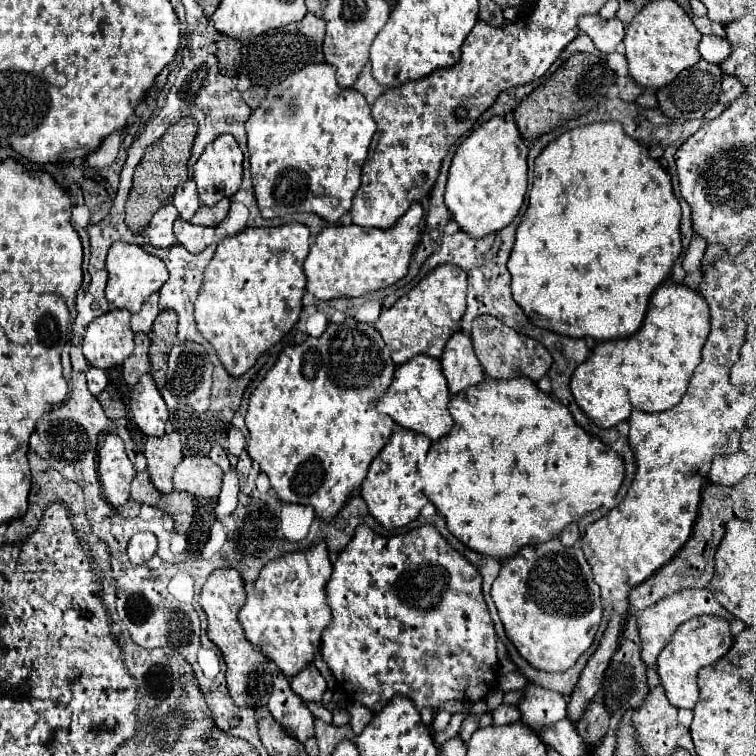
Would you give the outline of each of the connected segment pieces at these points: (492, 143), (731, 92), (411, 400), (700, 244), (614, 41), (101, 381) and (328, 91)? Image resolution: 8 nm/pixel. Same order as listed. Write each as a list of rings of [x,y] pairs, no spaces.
[[[493,116],[475,128],[455,150],[445,204],[461,230],[473,238],[491,234],[511,224],[523,206],[527,190],[527,144],[511,118]]]
[[[723,76],[723,86],[721,86],[719,102],[725,104],[725,106],[729,106],[743,92],[745,92],[745,86],[743,86],[743,82],[737,76]]]
[[[419,354],[419,356],[411,358],[407,364],[397,366],[391,386],[387,388],[385,396],[377,402],[377,410],[391,416],[399,426],[421,432],[435,442],[441,436],[449,434],[449,430],[453,426],[451,414],[447,410],[449,396],[451,396],[451,392],[443,378],[441,362],[437,358]]]
[[[693,232],[691,236],[691,242],[689,242],[689,248],[687,248],[687,254],[683,258],[683,268],[685,272],[693,272],[701,266],[701,260],[703,260],[703,254],[705,254],[705,246],[707,242],[703,240],[703,236],[699,236],[697,232]]]
[[[599,14],[583,16],[579,22],[579,28],[595,42],[597,50],[607,54],[615,52],[625,36],[625,24],[619,18],[605,20]]]
[[[89,368],[87,370],[87,384],[89,384],[89,392],[93,396],[99,396],[103,392],[103,388],[107,386],[107,374],[105,370],[99,370],[99,368]]]
[[[319,62],[319,64],[309,64],[305,68],[301,68],[299,72],[287,76],[283,82],[279,82],[277,86],[271,86],[267,96],[261,100],[259,108],[255,108],[249,116],[249,120],[245,122],[245,130],[247,130],[247,146],[249,146],[249,162],[251,162],[251,178],[253,178],[253,188],[255,188],[255,196],[257,196],[257,204],[259,210],[263,214],[263,218],[281,218],[293,212],[313,212],[317,216],[321,216],[327,222],[337,222],[349,208],[351,208],[351,200],[355,196],[355,192],[359,190],[361,184],[361,166],[367,158],[369,152],[369,144],[371,138],[375,134],[375,120],[371,118],[371,108],[367,104],[367,100],[363,98],[363,94],[359,94],[355,88],[341,88],[335,82],[335,68],[327,62]]]

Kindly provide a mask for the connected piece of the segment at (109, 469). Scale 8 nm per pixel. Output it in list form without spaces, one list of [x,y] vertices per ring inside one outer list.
[[[109,434],[99,450],[99,476],[105,500],[115,508],[123,506],[129,500],[129,484],[135,470],[125,454],[123,440],[117,434]]]

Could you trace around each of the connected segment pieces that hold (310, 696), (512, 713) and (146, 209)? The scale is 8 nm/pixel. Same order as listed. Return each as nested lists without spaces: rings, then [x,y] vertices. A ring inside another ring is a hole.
[[[307,664],[299,674],[291,678],[291,690],[299,694],[303,700],[321,702],[321,696],[325,692],[325,680],[319,674],[319,670],[313,664]]]
[[[501,704],[491,714],[493,714],[493,724],[495,726],[511,724],[511,722],[521,720],[521,712],[519,712],[519,708],[515,704]]]
[[[185,116],[175,126],[169,126],[167,134],[163,134],[163,138],[159,138],[157,142],[153,142],[145,150],[145,156],[141,158],[139,166],[135,168],[133,188],[131,188],[129,200],[125,204],[125,210],[127,210],[125,222],[127,222],[131,232],[141,234],[147,228],[147,224],[151,222],[151,216],[163,204],[171,204],[175,188],[189,178],[187,176],[187,162],[189,162],[189,156],[191,156],[191,146],[193,146],[195,134],[197,134],[195,118]]]

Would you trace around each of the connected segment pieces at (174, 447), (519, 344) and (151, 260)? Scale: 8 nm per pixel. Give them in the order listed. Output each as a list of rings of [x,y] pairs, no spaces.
[[[169,432],[161,438],[147,438],[145,444],[145,458],[147,458],[147,472],[151,482],[159,492],[173,492],[173,470],[183,460],[183,446],[177,432]]]
[[[489,314],[477,316],[473,320],[471,340],[473,340],[475,354],[485,370],[485,374],[491,378],[515,378],[515,376],[523,374],[523,376],[531,378],[533,382],[537,382],[541,376],[547,374],[547,370],[553,364],[553,358],[547,352],[547,348],[541,346],[535,338],[529,338],[529,336],[515,332],[513,328],[503,324],[499,318],[489,316]]]
[[[113,242],[111,244],[109,254],[107,254],[107,272],[109,272],[109,280],[107,280],[107,288],[105,288],[107,300],[115,308],[127,308],[131,314],[139,312],[141,304],[153,292],[157,292],[169,278],[169,272],[167,272],[167,266],[163,260],[145,252],[137,244],[127,244],[127,242]]]

